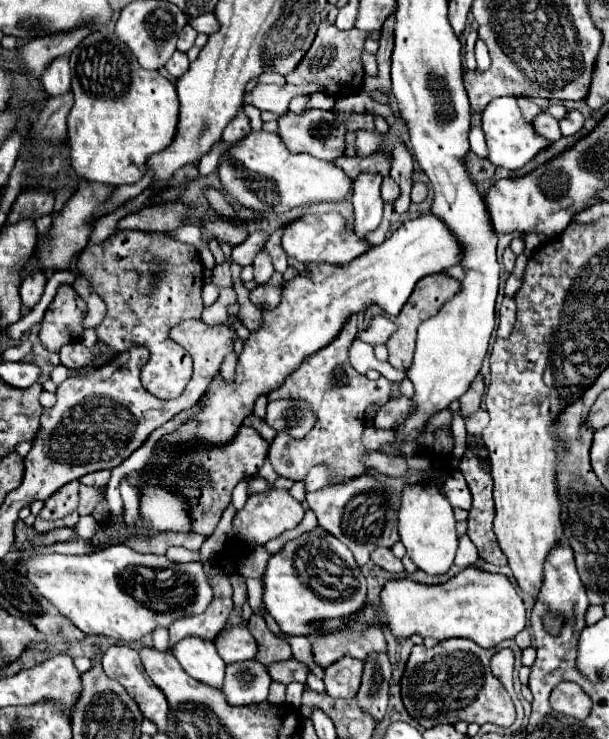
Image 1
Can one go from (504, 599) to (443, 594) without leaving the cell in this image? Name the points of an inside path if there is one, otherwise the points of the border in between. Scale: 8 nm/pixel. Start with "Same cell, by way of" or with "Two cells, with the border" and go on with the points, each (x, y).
Same cell, by way of (453, 596)

